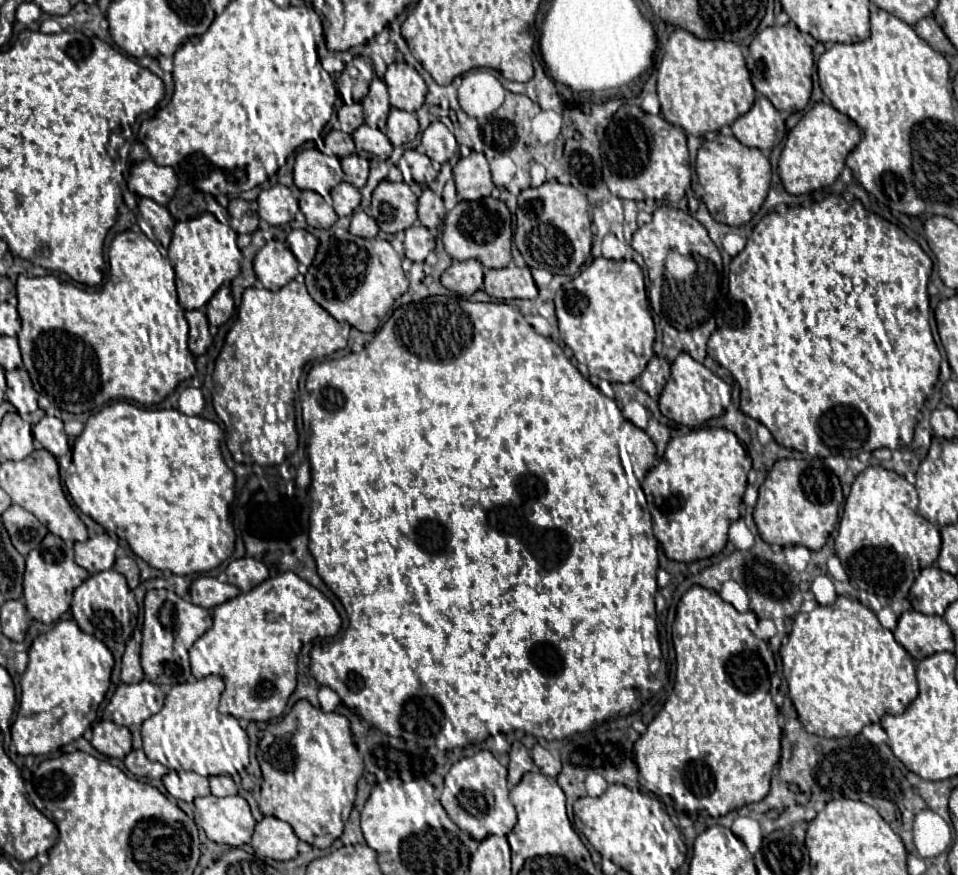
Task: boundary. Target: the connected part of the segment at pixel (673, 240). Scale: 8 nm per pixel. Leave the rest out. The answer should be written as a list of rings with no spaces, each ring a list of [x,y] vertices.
[[[661,206],[653,212],[653,220],[645,226],[641,226],[631,240],[631,246],[643,256],[645,266],[647,266],[647,274],[651,280],[649,286],[649,294],[661,294],[661,286],[663,286],[663,270],[665,270],[665,256],[669,254],[669,250],[675,250],[679,254],[699,254],[707,260],[711,260],[717,268],[721,268],[721,254],[717,250],[717,246],[713,244],[713,240],[709,238],[705,226],[701,222],[697,222],[691,214],[673,208],[673,206]]]

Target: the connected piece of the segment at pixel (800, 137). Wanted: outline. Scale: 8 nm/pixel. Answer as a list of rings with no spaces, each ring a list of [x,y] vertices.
[[[817,102],[795,128],[789,130],[785,148],[779,158],[779,176],[789,194],[807,194],[825,186],[831,186],[845,168],[847,154],[859,144],[859,126],[847,116],[835,110],[831,104]]]

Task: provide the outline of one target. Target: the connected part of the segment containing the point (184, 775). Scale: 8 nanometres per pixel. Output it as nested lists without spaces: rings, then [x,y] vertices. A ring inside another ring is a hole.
[[[170,770],[163,776],[162,782],[171,796],[185,800],[185,802],[193,802],[197,796],[209,796],[207,778],[195,772]]]

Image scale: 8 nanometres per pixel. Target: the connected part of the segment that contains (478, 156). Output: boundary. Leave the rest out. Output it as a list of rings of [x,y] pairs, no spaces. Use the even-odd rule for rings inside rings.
[[[471,152],[467,158],[461,158],[453,168],[453,180],[461,200],[481,200],[493,190],[489,164],[481,152]]]

